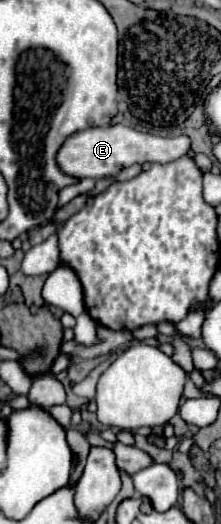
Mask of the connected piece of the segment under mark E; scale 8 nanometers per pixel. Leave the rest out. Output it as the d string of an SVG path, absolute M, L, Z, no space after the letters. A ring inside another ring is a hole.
M116 124L116 126L86 128L86 130L74 132L60 146L56 154L56 164L64 174L72 178L106 178L106 176L116 176L122 168L128 168L132 164L144 164L144 162L166 164L188 152L190 152L188 136L160 138L154 134L136 132L134 128L124 124Z

